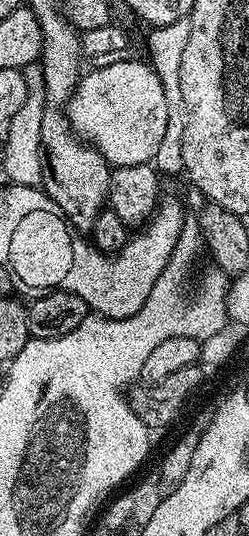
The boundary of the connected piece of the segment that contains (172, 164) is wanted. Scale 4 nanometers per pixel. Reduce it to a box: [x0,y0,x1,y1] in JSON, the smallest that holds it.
[147,18,191,176]

